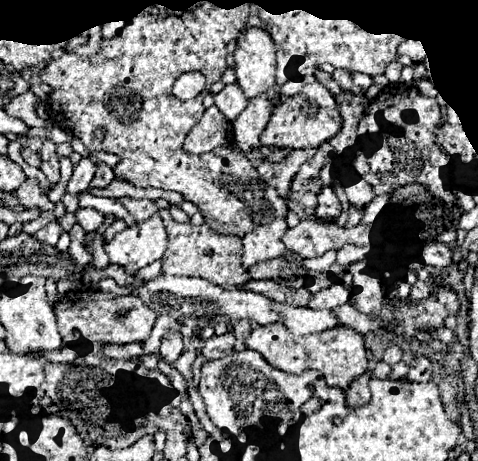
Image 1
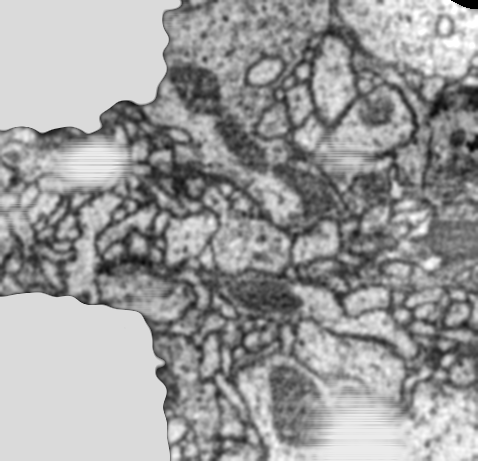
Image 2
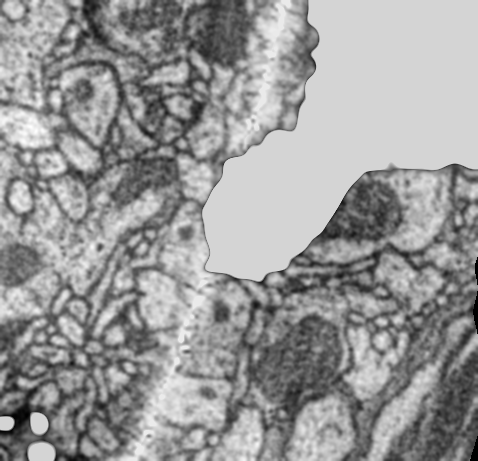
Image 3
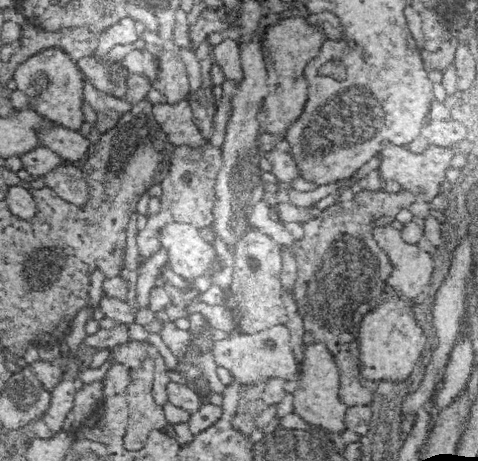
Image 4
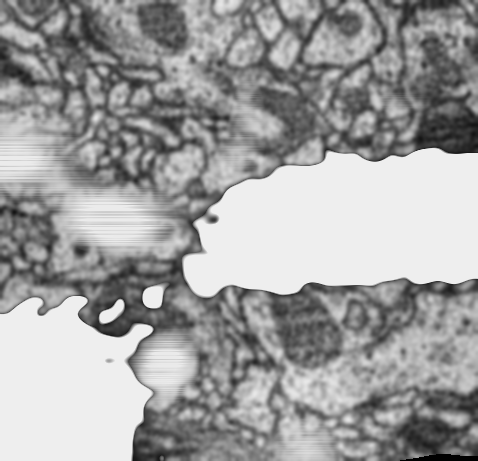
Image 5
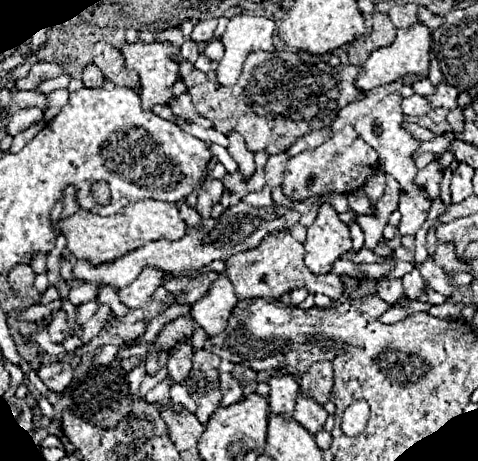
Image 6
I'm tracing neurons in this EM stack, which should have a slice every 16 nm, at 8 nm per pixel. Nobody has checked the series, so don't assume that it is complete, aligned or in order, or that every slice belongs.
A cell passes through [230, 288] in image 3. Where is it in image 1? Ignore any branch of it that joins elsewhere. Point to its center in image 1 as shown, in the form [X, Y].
[84, 316]

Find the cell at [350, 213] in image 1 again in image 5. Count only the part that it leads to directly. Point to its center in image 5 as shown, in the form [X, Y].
[382, 138]

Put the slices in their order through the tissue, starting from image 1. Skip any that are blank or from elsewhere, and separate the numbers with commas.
1, 3, 4, 5, 6, 2

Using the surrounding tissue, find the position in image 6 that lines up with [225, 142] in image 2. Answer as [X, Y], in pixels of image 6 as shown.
[347, 338]

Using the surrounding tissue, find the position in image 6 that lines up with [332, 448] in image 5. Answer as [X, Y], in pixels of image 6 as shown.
[62, 64]

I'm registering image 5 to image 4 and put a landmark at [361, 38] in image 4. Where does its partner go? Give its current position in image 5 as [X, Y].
[387, 344]

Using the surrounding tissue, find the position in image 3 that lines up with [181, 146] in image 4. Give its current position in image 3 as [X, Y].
[191, 201]

